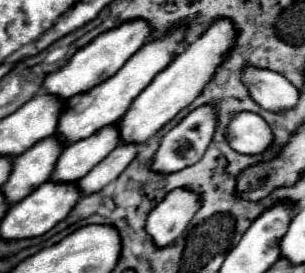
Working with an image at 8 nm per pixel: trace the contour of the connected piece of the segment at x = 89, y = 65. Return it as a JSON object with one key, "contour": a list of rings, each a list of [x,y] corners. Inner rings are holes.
{"contour":[[[130,20],[130,24],[122,22],[120,26],[112,28],[110,32],[104,32],[102,36],[94,38],[88,46],[78,50],[64,68],[56,70],[54,74],[48,74],[44,80],[46,92],[56,94],[62,100],[68,100],[70,96],[76,96],[80,92],[86,92],[86,90],[98,86],[106,78],[114,76],[124,66],[124,62],[136,50],[140,50],[142,44],[148,42],[148,38],[150,38],[150,28],[146,28],[146,20]]]}

